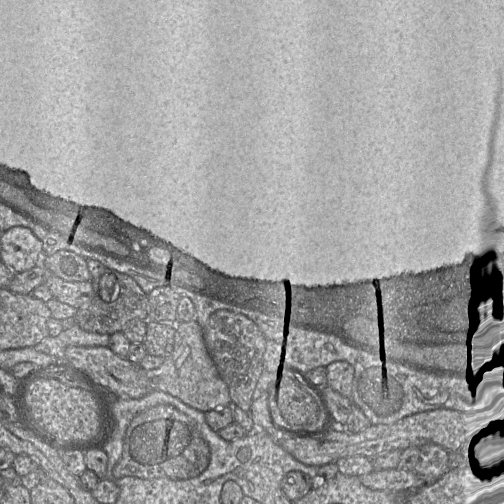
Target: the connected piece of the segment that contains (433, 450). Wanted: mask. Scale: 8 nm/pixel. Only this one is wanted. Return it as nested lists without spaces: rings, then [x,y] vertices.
[[[425,443],[403,450],[397,468],[421,474],[425,484],[429,484],[447,471],[448,464],[448,450],[439,444]]]

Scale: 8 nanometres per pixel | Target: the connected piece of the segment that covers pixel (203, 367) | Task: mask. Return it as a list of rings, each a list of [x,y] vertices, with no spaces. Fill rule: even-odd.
[[[195,321],[173,324],[173,351],[164,358],[156,369],[139,368],[139,378],[148,387],[148,391],[168,393],[186,405],[202,412],[208,412],[230,406],[230,396],[227,386],[207,351],[202,328]]]

